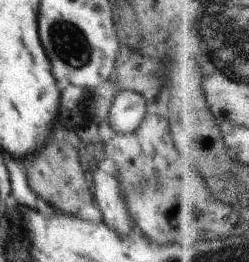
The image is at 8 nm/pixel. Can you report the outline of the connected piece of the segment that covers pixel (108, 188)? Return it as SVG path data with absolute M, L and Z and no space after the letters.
M99 163L98 165L95 165L95 167L94 185L91 192L93 193L93 198L97 201L97 205L99 205L100 213L103 217L102 220L122 236L131 234L131 231L134 231L134 228L127 219L126 203L120 193L120 183L118 182L118 179L101 170Z

